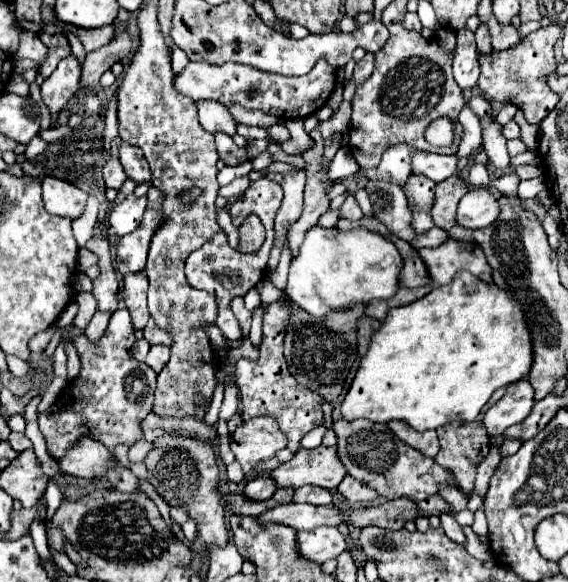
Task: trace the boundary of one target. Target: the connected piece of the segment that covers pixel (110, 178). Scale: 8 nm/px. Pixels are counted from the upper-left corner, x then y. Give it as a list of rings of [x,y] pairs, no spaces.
[[[111,155],[109,161],[103,165],[103,179],[105,179],[107,189],[117,189],[117,191],[123,185],[123,181],[127,179],[117,155]]]

